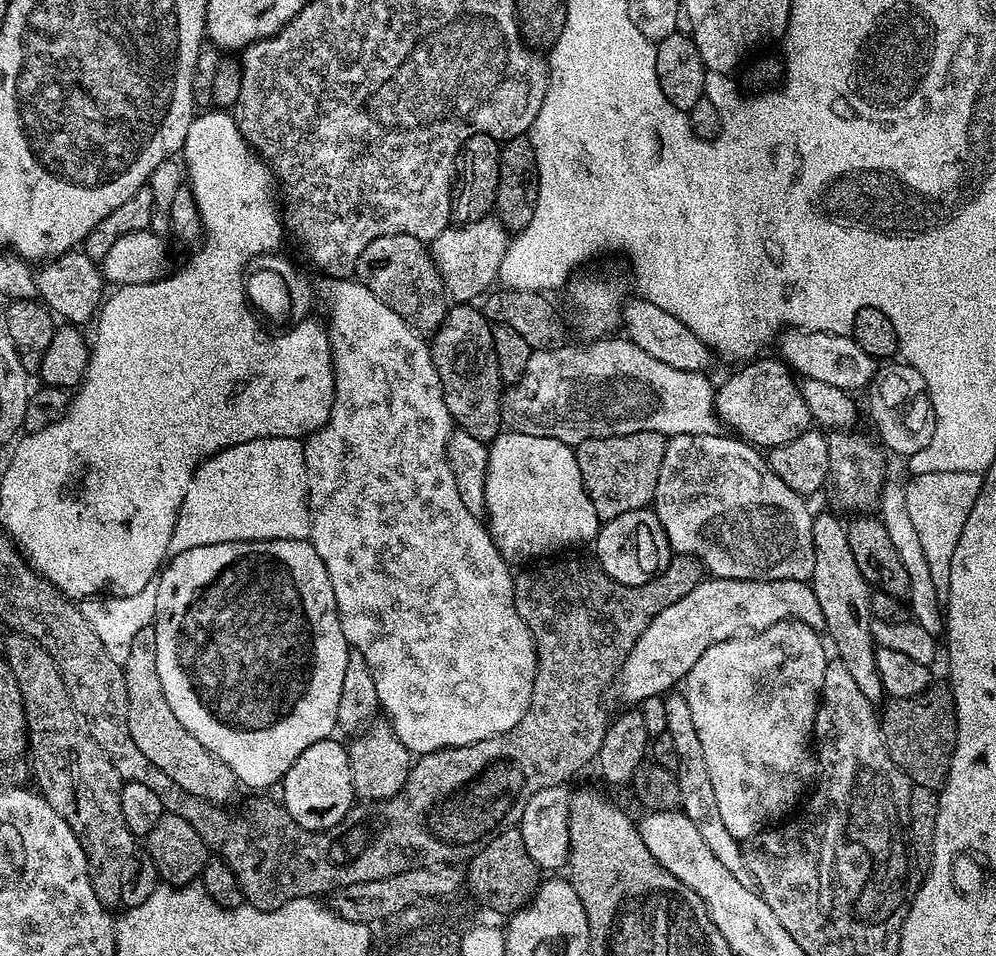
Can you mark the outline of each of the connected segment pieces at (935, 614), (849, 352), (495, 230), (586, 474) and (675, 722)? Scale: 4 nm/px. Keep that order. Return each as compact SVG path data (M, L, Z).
M889 479L880 492L878 505L878 518L886 526L886 531L898 549L898 558L902 558L902 566L906 566L906 574L910 574L910 590L906 597L906 603L910 609L911 619L922 626L931 636L939 637L946 628L946 612L942 607L942 600L938 591L934 588L933 578L929 571L929 563L922 554L921 540L914 530L912 519L909 515L909 507L906 506L906 488L903 483Z
M794 328L779 333L779 344L779 359L795 373L809 380L838 386L843 392L859 393L859 388L860 391L867 389L872 379L876 377L878 367L876 357L866 354L866 350L862 350L862 346L858 346L858 342L851 336L839 336L829 332L803 332L800 328Z
M489 214L469 224L450 226L442 230L436 240L431 241L432 261L440 271L444 288L453 301L479 301L497 283L502 258L506 258L509 239L508 229L495 215Z
M639 432L583 440L575 445L582 482L601 522L618 518L618 514L630 510L649 507L655 501L665 443L666 438L660 432Z
M672 690L663 697L666 706L666 726L670 739L674 741L674 754L678 754L678 762L674 769L677 780L679 807L686 818L694 822L698 834L702 834L702 842L738 882L752 884L752 875L744 861L744 850L739 839L731 836L722 822L718 812L717 799L714 798L714 789L710 784L709 771L706 770L706 757L702 755L702 742L698 742L698 730L694 730L694 718L690 718L690 706L686 702L683 691Z

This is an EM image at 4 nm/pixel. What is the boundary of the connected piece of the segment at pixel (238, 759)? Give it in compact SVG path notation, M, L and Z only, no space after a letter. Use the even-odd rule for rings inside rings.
M231 540L230 542L218 542L214 546L194 546L194 550L182 550L182 554L171 557L159 573L156 585L158 586L158 602L156 603L154 627L158 642L158 678L162 678L162 694L166 694L166 702L170 702L170 710L174 710L174 718L178 718L178 722L182 722L182 726L186 730L190 730L190 734L194 738L198 738L198 742L202 742L202 746L206 746L206 750L210 750L210 754L214 754L222 762L226 762L226 766L230 766L230 770L236 775L237 781L243 787L244 784L248 788L268 788L271 784L279 785L283 781L284 775L290 770L290 766L294 766L298 754L302 754L302 750L306 750L306 746L314 746L314 742L329 739L337 731L338 698L342 698L342 677L346 674L350 645L348 639L342 634L340 615L334 602L334 586L330 586L330 574L326 574L326 566L322 562L322 558L318 558L314 546L308 540Z

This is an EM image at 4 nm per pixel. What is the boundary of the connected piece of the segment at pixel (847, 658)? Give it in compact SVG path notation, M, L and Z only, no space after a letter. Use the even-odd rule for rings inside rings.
M824 512L821 514L813 515L812 518L812 541L814 542L814 574L811 578L811 586L814 590L814 598L818 598L818 606L822 606L822 618L824 619L824 628L826 629L826 636L828 632L827 639L830 641L832 639L832 644L836 647L835 655L842 663L846 666L846 670L850 670L850 675L854 677L854 682L858 685L858 690L862 690L862 694L866 694L866 698L873 702L880 702L885 699L884 687L882 686L882 678L878 678L878 670L876 669L876 650L877 643L872 639L872 611L870 610L870 598L872 597L872 592L870 591L870 586L866 582L866 578L862 574L862 570L858 570L858 562L854 562L854 554L850 550L848 545L848 529L846 527L845 521L839 520L836 516L831 516L830 513Z

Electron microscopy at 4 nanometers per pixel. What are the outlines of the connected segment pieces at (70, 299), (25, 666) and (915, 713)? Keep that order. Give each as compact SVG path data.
M82 250L54 256L51 260L41 263L36 272L36 291L44 307L61 321L77 326L84 326L87 320L92 322L97 319L100 305L106 299L104 288L106 289L106 281L101 265L91 260Z
M12 634L9 637L4 644L3 659L10 666L18 682L18 690L22 694L22 706L28 727L31 779L33 781L36 779L35 787L40 795L46 802L50 802L50 806L54 806L54 810L58 810L58 814L62 814L70 830L74 830L74 834L80 838L80 845L88 859L90 886L94 886L98 902L102 902L109 910L115 909L122 898L122 886L126 883L126 874L130 874L138 855L137 837L133 836L130 826L126 826L125 820L122 819L120 775L118 770L114 770L114 766L108 761L98 742L94 742L78 710L74 710L72 699L54 658L50 658L50 654L46 654L46 650L38 646L38 642L34 642L29 636Z
M930 686L922 694L910 698L889 699L883 705L883 707L885 706L884 712L882 708L878 716L880 733L884 735L884 745L890 758L894 758L896 765L907 774L913 785L933 790L939 789L948 779L950 762L956 749L956 707L954 706L952 690L948 686L936 687Z

